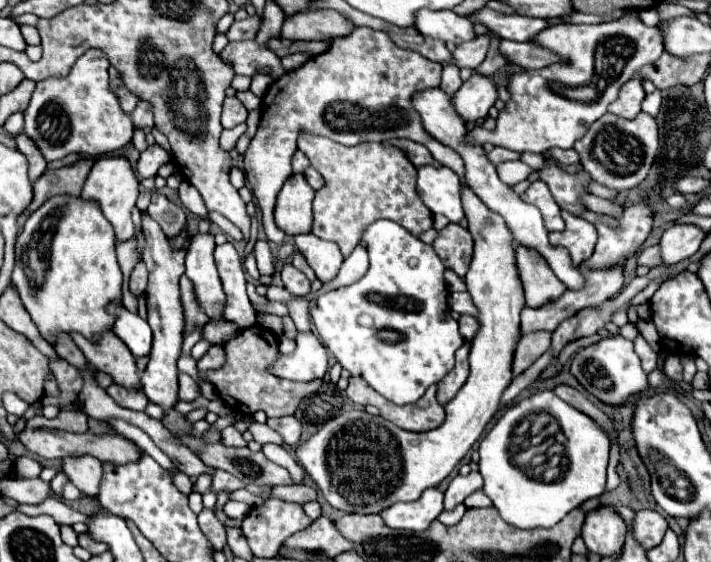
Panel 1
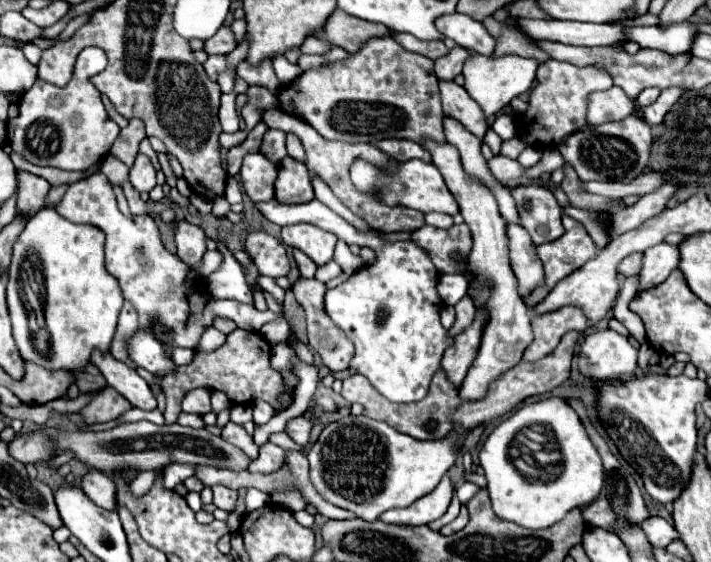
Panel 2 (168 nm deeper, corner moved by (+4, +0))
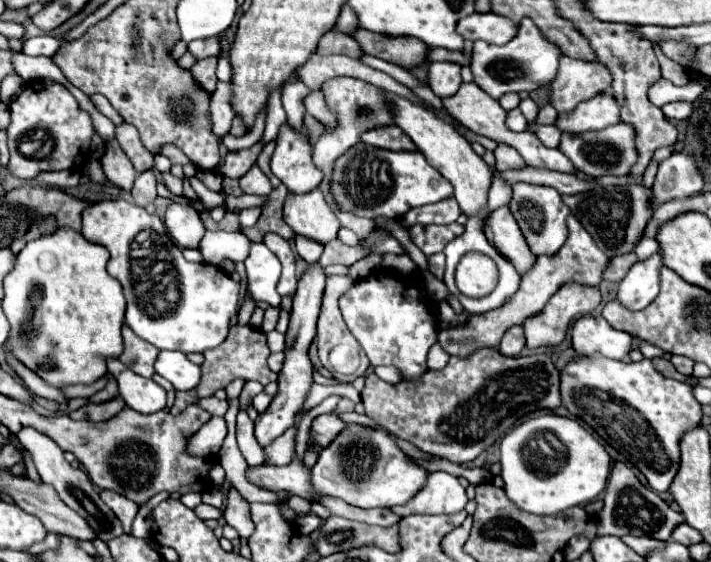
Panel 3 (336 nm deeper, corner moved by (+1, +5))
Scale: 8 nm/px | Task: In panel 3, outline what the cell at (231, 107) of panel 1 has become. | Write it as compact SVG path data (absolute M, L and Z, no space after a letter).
M218 83L216 91L212 93L210 113L212 113L214 133L218 137L224 137L232 127L232 119L236 117L232 107L232 83Z

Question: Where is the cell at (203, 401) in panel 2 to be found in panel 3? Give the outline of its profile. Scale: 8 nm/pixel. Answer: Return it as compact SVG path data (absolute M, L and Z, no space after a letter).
M204 397L198 401L198 407L206 409L210 415L218 415L224 417L224 413L228 411L228 401L220 401L216 397Z

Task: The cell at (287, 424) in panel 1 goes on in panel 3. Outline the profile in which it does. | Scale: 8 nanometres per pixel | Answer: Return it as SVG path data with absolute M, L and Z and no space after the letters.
M328 413L328 415L318 415L312 419L312 425L310 425L310 439L324 447L328 445L328 441L332 437L336 437L336 433L340 433L340 429L344 429L344 421L340 421L336 417L336 413Z

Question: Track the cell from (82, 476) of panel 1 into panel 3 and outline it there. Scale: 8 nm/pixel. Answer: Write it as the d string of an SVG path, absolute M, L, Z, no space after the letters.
M100 489L100 497L116 513L116 517L122 521L124 531L130 533L130 525L138 513L138 505L134 501L130 501L128 497L112 491L112 489Z

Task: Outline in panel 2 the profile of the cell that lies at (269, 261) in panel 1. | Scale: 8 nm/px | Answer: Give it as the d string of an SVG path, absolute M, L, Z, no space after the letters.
M261 230L261 232L251 232L245 244L247 244L247 252L251 254L253 262L257 264L263 276L279 278L279 276L289 274L290 264L287 250L277 238Z

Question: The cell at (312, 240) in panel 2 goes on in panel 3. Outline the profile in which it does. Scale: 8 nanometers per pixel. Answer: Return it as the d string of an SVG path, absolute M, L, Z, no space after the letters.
M318 189L308 195L288 195L284 203L284 221L296 235L318 241L320 245L334 241L340 229L340 221Z

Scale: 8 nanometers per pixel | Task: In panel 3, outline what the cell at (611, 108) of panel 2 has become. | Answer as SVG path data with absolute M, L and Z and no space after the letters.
M606 91L598 93L588 101L582 101L574 113L558 115L556 127L562 133L584 133L584 131L600 131L604 127L616 125L620 121L620 105L616 97Z

